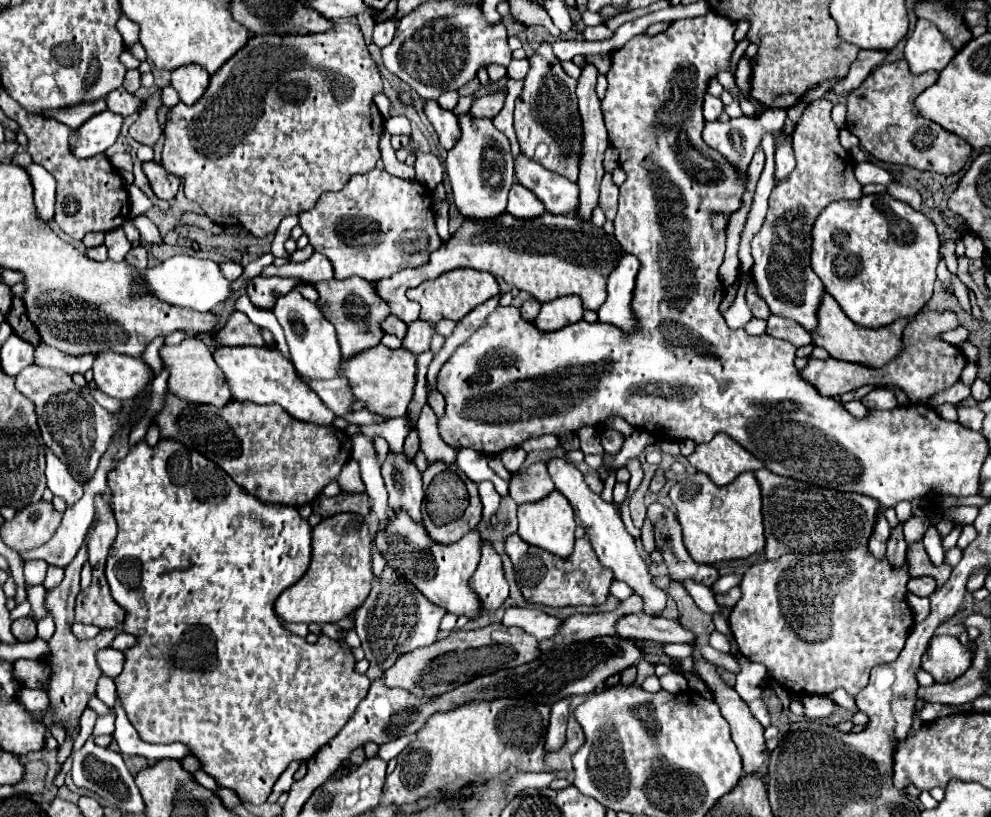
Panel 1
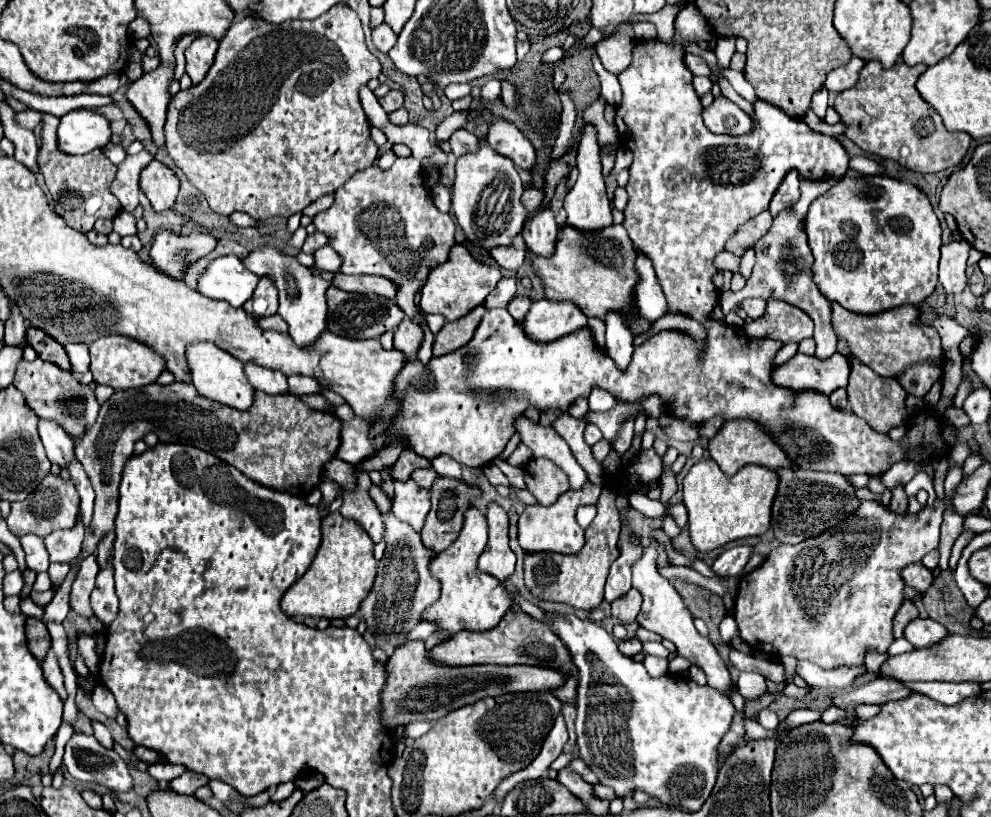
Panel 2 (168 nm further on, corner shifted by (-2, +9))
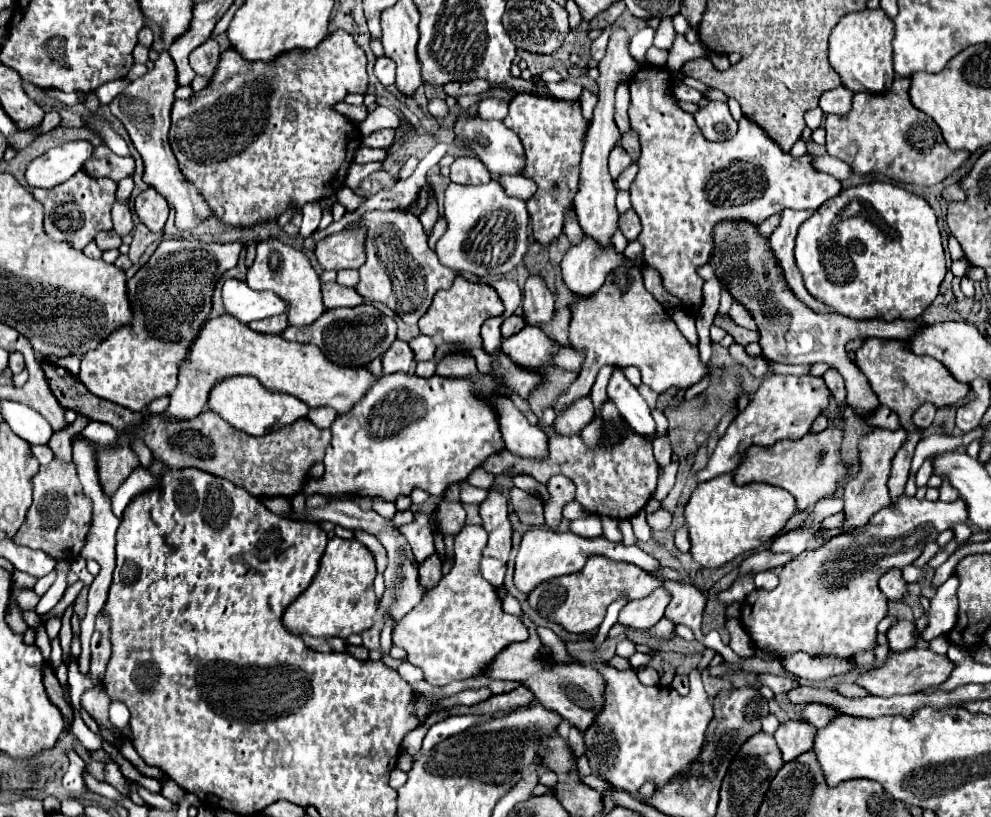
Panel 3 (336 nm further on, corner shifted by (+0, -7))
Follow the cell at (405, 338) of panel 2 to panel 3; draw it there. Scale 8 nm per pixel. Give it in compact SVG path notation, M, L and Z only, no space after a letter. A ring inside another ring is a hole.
M394 340L388 352L382 356L382 368L384 374L394 374L394 372L408 372L414 362L414 352L410 346L402 340Z

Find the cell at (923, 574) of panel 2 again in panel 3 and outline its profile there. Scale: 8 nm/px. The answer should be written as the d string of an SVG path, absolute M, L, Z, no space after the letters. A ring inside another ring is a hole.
M892 568L880 580L880 590L886 594L888 600L900 600L906 594L906 582L902 580L902 572Z

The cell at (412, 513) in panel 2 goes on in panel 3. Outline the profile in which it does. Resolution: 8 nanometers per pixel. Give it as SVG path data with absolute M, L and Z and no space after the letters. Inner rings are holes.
M416 514L416 520L412 524L400 526L398 530L410 542L414 558L418 564L422 564L426 560L426 556L434 554L434 536L432 536L432 530L428 528L428 516L426 514Z

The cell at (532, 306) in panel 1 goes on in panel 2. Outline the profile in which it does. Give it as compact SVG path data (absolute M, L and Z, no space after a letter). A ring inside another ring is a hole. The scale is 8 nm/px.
M516 296L510 304L508 304L508 312L516 318L516 320L524 320L526 312L530 310L532 300L528 296Z

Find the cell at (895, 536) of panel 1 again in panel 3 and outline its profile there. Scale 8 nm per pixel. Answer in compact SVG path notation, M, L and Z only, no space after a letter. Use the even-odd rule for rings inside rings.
M868 338L864 342L864 346L856 350L856 364L862 370L862 374L868 378L868 382L870 382L872 390L876 392L880 404L884 404L892 412L896 412L898 418L900 418L900 426L908 432L906 442L900 446L900 450L896 452L896 456L892 460L892 470L890 470L890 480L888 480L890 496L892 496L892 500L896 500L904 492L904 484L908 480L914 448L922 438L921 429L912 424L912 414L916 412L916 408L920 408L926 402L934 404L938 410L954 406L962 398L968 396L970 386L960 384L948 372L948 368L944 368L944 364L940 364L932 356L916 356L916 354L912 354L902 340Z

